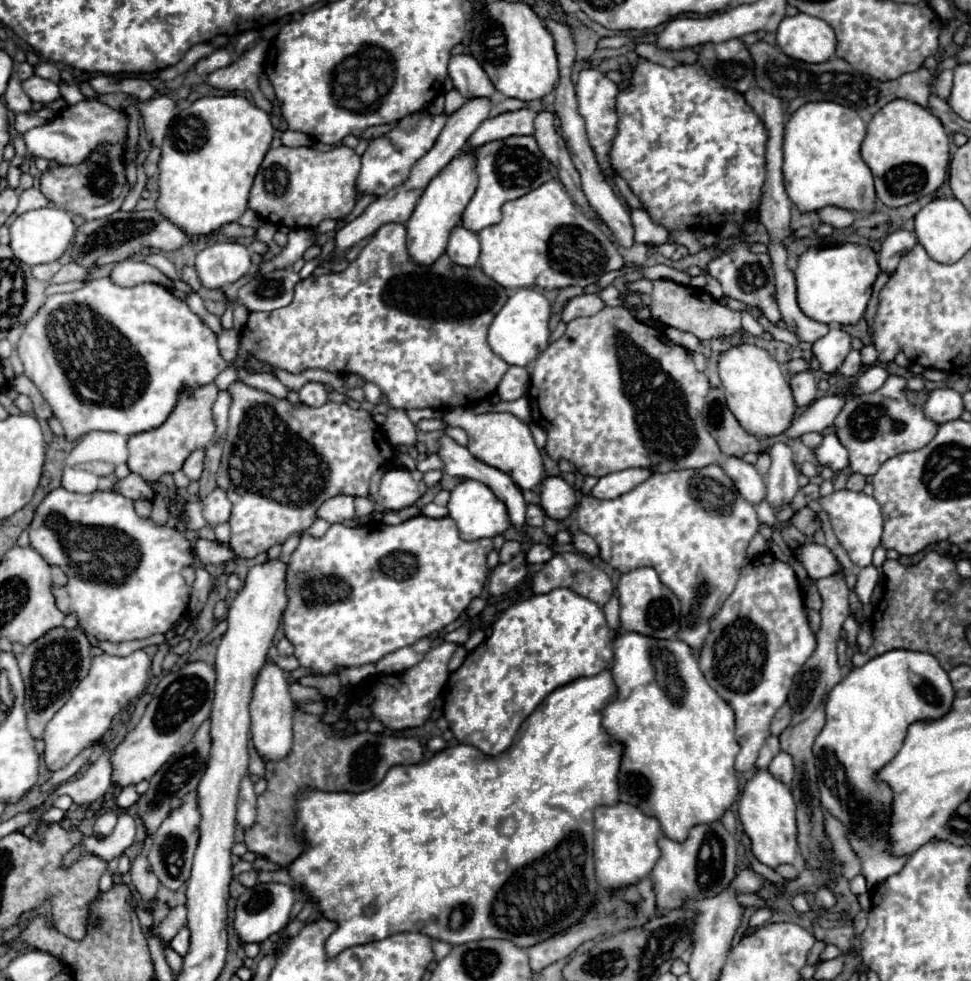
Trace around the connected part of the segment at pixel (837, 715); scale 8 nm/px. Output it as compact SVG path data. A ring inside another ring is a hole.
M889 650L889 652L885 652L885 654L881 654L881 656L875 656L875 658L871 658L867 664L863 664L861 668L853 668L831 692L829 692L829 696L827 696L827 702L825 702L825 712L827 712L827 722L825 722L825 726L823 726L823 730L819 732L819 736L817 736L817 740L815 740L815 744L813 744L813 754L817 756L817 786L819 786L819 790L821 790L821 804L823 804L823 808L827 808L835 818L839 818L843 824L845 824L845 828L853 834L853 838L851 838L851 848L857 852L857 856L859 856L859 860L861 860L861 864L863 864L863 876L865 876L865 880L867 880L867 886L869 888L875 888L877 884L881 884L881 882L885 882L889 876L895 876L897 872L901 872L901 868L905 866L905 862L907 862L907 858L893 858L892 855L888 852L888 822L889 816L891 813L891 798L893 798L893 794L891 794L891 790L887 788L887 786L875 786L875 780L873 780L873 774L877 772L877 770L881 770L897 752L899 752L899 748L903 746L903 740L905 740L905 732L907 732L907 728L909 728L909 724L913 724L913 722L917 722L917 720L935 720L935 718L941 718L943 714L947 714L949 712L949 700L953 702L953 698L955 698L955 690L951 688L951 682L949 682L949 676L947 676L947 672L939 666L939 662L931 656L931 654L925 654L925 652L913 652L913 650ZM843 792L849 792L851 796L853 796L853 800L873 800L873 804L877 806L877 818L881 816L881 812L887 812L887 808L889 808L889 812L887 812L887 828L883 826L883 830L881 830L881 826L877 826L877 834L875 836L861 836L859 832L857 832L857 828L851 824L851 816L849 816L849 808L847 808L847 798L843 798Z

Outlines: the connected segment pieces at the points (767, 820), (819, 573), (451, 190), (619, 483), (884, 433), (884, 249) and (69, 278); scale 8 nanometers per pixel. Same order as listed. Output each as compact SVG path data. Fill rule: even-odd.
M757 770L757 774L745 784L739 798L739 818L743 830L751 838L755 856L775 868L779 864L793 864L797 856L797 822L795 822L795 800L787 784L773 778L769 770Z
M803 544L799 548L797 560L805 566L805 570L809 572L809 576L815 578L815 580L825 578L825 576L833 576L837 572L843 572L841 562L837 560L837 556L827 546Z
M473 152L453 158L445 166L445 170L429 182L413 216L407 222L409 260L413 260L415 264L433 264L445 254L445 248L449 244L449 232L453 232L453 228L461 222L461 214L465 212L475 188L477 188L477 176L475 176Z
M651 468L621 470L621 472L615 472L615 474L599 478L599 482L591 490L591 494L595 498L617 498L617 496L621 496L621 494L631 492L633 488L637 488L637 484L645 482L651 474L653 474Z
M889 376L883 388L879 388L877 392L847 400L843 410L835 418L835 428L837 438L849 450L849 468L869 478L885 460L901 452L911 452L927 446L937 434L939 426L923 416L921 406L925 398L925 390L911 392L907 390L905 378Z
M897 230L897 232L889 234L885 238L883 246L881 246L881 252L879 252L879 266L881 266L881 270L887 272L887 274L891 274L897 268L901 256L905 252L909 252L915 244L917 244L915 232Z
M65 264L55 276L53 276L53 280L51 282L73 282L73 280L77 280L77 282L83 282L83 280L87 280L87 274L91 274L95 268L81 268L79 264Z

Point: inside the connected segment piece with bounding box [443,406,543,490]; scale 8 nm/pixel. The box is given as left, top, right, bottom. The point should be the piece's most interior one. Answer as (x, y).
(503, 441)

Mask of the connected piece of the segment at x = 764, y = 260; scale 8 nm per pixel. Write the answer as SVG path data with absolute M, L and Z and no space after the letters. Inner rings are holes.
M737 242L733 246L729 246L721 256L713 258L707 264L707 272L715 274L715 278L723 286L725 296L741 300L749 308L759 308L767 316L767 320L773 324L777 324L781 320L777 300L773 296L775 294L775 276L773 276L773 266L771 266L769 254L755 254L747 242ZM731 262L733 262L733 266L731 266Z

